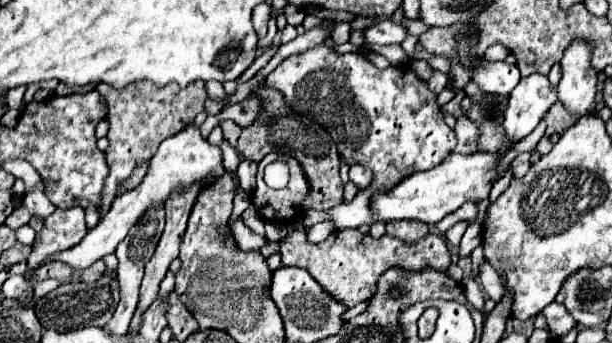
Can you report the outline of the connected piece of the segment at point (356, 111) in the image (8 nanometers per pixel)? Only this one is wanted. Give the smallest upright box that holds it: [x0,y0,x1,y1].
[265,44,457,230]

